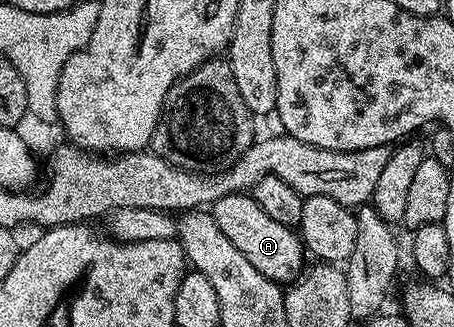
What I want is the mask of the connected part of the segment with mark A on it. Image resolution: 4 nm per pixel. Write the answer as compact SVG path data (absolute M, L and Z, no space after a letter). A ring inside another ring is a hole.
M249 193L229 194L216 200L212 213L221 231L257 271L279 284L298 281L307 265L308 254L297 229L280 224L280 220L272 220L272 216L268 216L268 212L264 212Z

